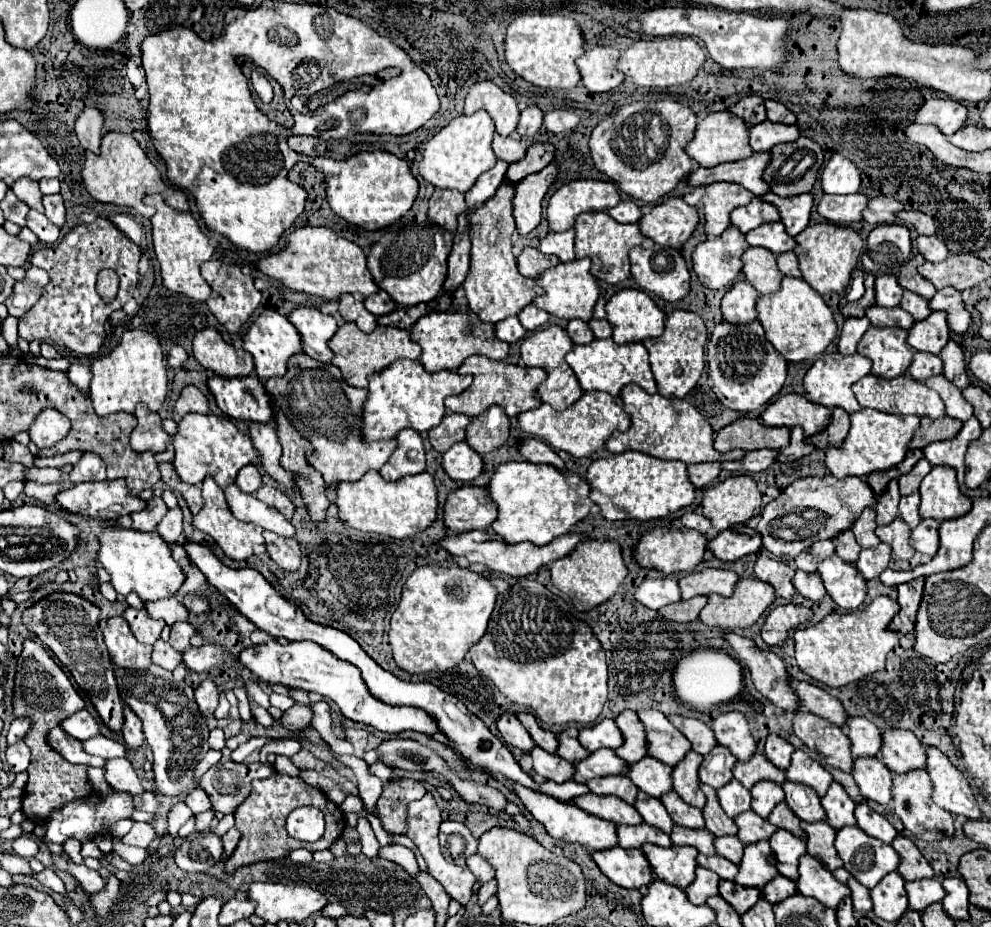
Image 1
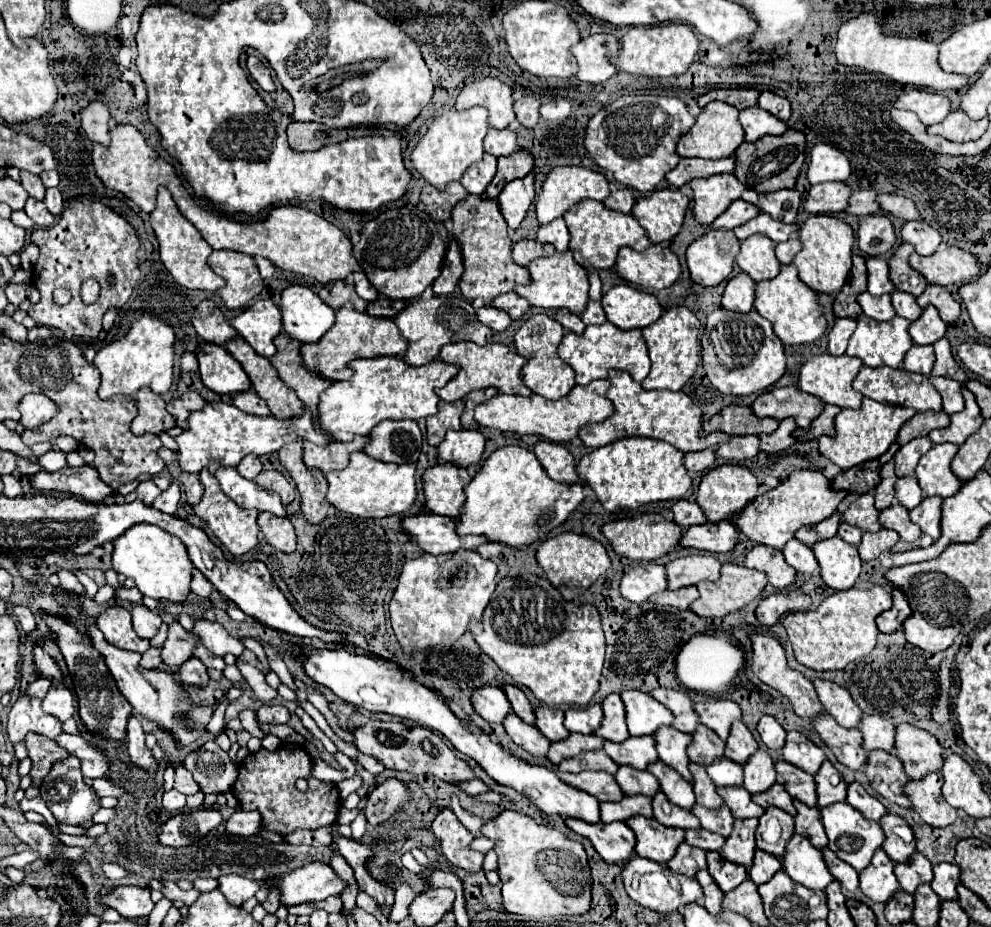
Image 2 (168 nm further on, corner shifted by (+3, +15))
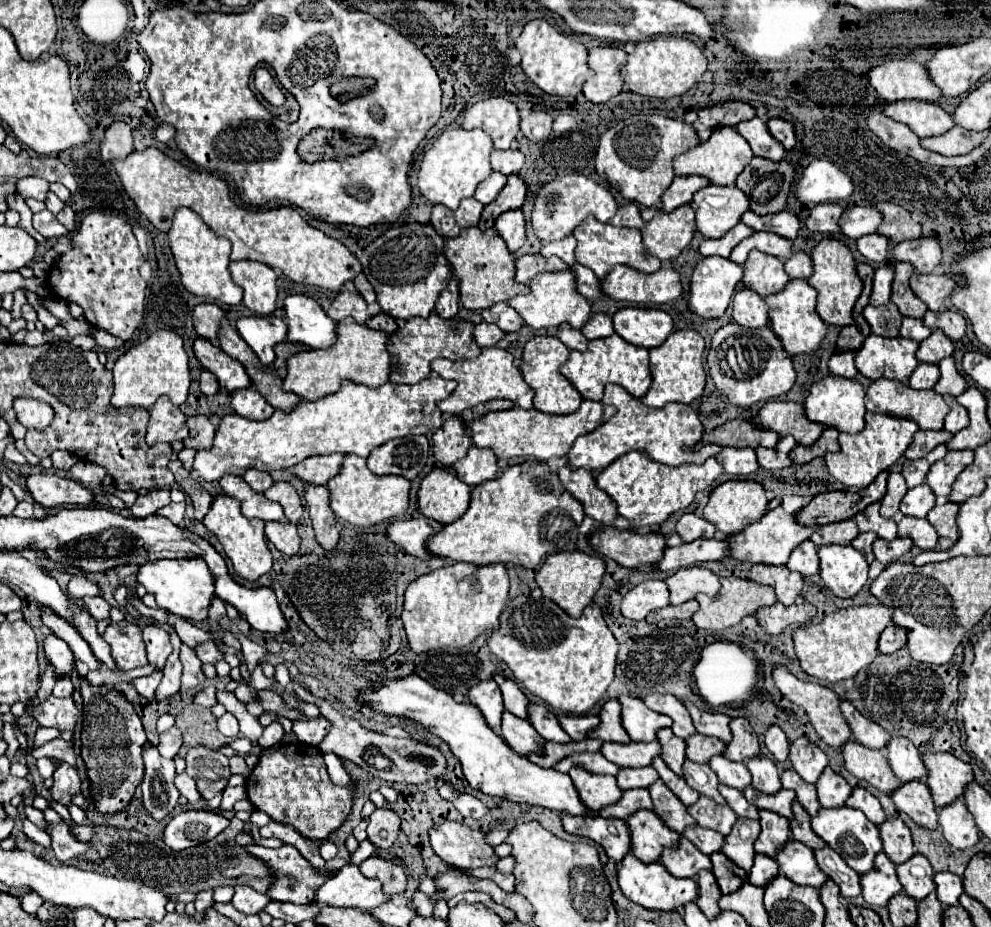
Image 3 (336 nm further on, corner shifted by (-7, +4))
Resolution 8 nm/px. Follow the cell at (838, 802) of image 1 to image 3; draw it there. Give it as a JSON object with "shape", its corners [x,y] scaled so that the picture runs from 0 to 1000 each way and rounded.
{"shape":[[[835,827],[824,843],[826,866],[828,866],[828,871],[835,871],[835,873],[851,871],[859,858],[859,853],[861,853],[859,847],[847,834],[843,834],[839,827]]]}

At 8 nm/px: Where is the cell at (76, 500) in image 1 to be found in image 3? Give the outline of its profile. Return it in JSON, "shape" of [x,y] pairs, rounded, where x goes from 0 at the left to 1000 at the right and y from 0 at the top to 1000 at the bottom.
{"shape":[[[39,510],[39,512],[29,512],[27,515],[27,528],[33,534],[33,538],[43,545],[43,547],[55,547],[62,543],[72,543],[72,545],[92,545],[94,532],[84,525],[82,521],[74,517],[64,517],[60,512],[51,510]]]}

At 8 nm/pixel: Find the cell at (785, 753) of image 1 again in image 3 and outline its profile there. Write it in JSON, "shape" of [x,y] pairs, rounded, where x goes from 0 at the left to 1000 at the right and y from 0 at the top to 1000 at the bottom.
{"shape":[[[778,782],[774,786],[774,791],[772,791],[772,804],[780,812],[782,821],[794,821],[794,817],[796,817],[796,799],[794,799],[794,793],[790,791],[788,784]]]}

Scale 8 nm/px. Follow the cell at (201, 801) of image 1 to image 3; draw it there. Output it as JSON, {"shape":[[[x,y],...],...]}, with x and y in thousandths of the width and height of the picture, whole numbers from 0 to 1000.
{"shape":[[[183,834],[177,838],[177,847],[181,851],[181,855],[191,864],[191,866],[199,866],[203,862],[199,849],[197,849],[197,843],[189,836],[189,834]]]}

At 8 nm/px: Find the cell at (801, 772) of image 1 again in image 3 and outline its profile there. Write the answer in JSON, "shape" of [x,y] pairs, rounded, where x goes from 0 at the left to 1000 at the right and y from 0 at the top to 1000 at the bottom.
{"shape":[[[806,795],[804,799],[798,802],[796,821],[798,821],[798,827],[814,845],[824,845],[824,840],[828,838],[830,830],[837,825],[832,812],[812,795]]]}

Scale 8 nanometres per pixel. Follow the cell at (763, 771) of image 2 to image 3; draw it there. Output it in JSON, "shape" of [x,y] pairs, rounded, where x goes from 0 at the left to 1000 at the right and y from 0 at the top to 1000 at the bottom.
{"shape":[[[762,817],[756,819],[754,830],[760,836],[760,849],[768,855],[784,855],[788,851],[788,843],[786,843],[786,832],[782,821],[774,819],[774,817]]]}

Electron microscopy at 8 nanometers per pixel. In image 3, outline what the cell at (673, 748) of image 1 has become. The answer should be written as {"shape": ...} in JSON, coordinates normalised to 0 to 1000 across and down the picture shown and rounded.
{"shape":[[[625,752],[629,763],[629,784],[639,799],[659,799],[667,784],[677,784],[679,778],[673,771],[657,767],[647,754]]]}

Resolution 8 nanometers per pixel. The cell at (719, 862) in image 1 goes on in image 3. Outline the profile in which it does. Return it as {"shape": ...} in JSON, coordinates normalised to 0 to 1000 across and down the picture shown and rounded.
{"shape":[[[705,890],[691,894],[689,903],[695,905],[701,914],[705,914],[711,922],[728,918],[728,914],[732,912],[732,903],[730,901],[726,901],[724,896],[717,896],[717,894],[709,894]]]}

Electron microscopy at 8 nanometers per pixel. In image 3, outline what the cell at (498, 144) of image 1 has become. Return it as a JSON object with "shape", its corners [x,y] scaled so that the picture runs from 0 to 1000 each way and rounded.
{"shape":[[[512,161],[512,163],[497,163],[495,165],[495,180],[497,184],[506,184],[510,189],[524,187],[524,182],[530,176],[530,167],[524,161]]]}

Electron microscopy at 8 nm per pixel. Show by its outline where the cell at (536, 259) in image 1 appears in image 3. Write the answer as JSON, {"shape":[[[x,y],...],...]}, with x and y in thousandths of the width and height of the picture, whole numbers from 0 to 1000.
{"shape":[[[526,275],[526,277],[522,277],[520,288],[522,288],[520,301],[524,305],[532,305],[534,301],[538,301],[538,297],[548,294],[548,292],[568,292],[568,290],[572,290],[572,286],[566,279],[562,279],[562,277],[550,279],[548,275]]]}

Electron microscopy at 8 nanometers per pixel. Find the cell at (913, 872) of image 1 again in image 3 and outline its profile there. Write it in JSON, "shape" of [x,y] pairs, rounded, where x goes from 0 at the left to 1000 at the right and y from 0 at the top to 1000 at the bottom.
{"shape":[[[901,881],[901,883],[891,886],[887,890],[887,896],[889,896],[889,905],[891,905],[891,918],[903,933],[917,929],[917,924],[923,922],[919,896],[909,883]]]}

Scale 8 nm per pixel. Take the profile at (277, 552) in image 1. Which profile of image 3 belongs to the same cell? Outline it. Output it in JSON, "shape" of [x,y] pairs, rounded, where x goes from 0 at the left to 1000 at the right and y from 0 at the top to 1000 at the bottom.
{"shape":[[[271,562],[271,564],[267,564],[267,577],[286,599],[292,599],[292,601],[300,599],[304,581],[302,581],[298,564]]]}

